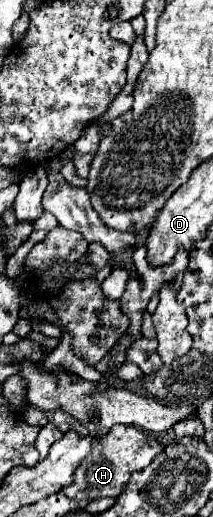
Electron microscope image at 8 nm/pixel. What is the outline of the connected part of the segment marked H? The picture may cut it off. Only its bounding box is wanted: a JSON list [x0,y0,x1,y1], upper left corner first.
[64,426,164,500]

